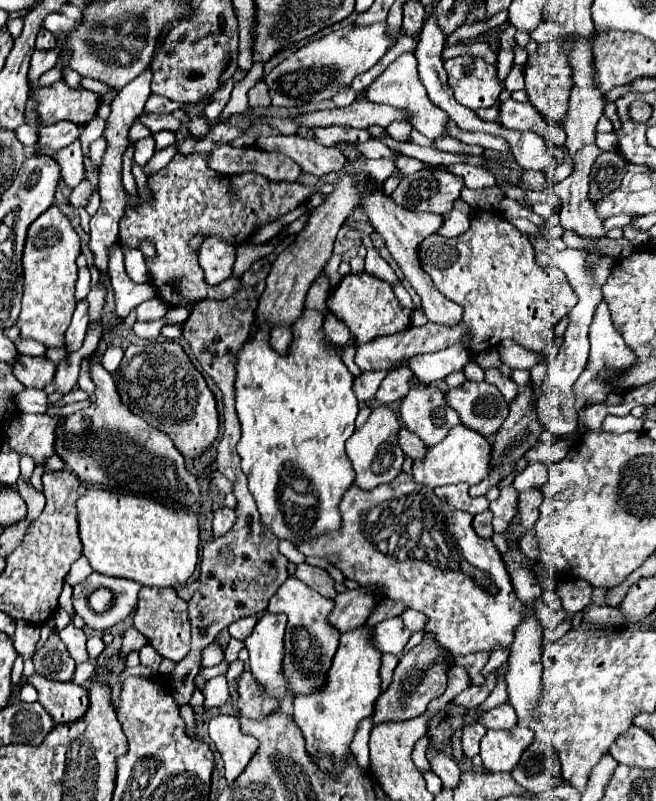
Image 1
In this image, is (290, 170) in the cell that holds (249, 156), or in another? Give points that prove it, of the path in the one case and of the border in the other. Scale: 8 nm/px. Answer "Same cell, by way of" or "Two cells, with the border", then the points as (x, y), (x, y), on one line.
Same cell, by way of (286, 166)

